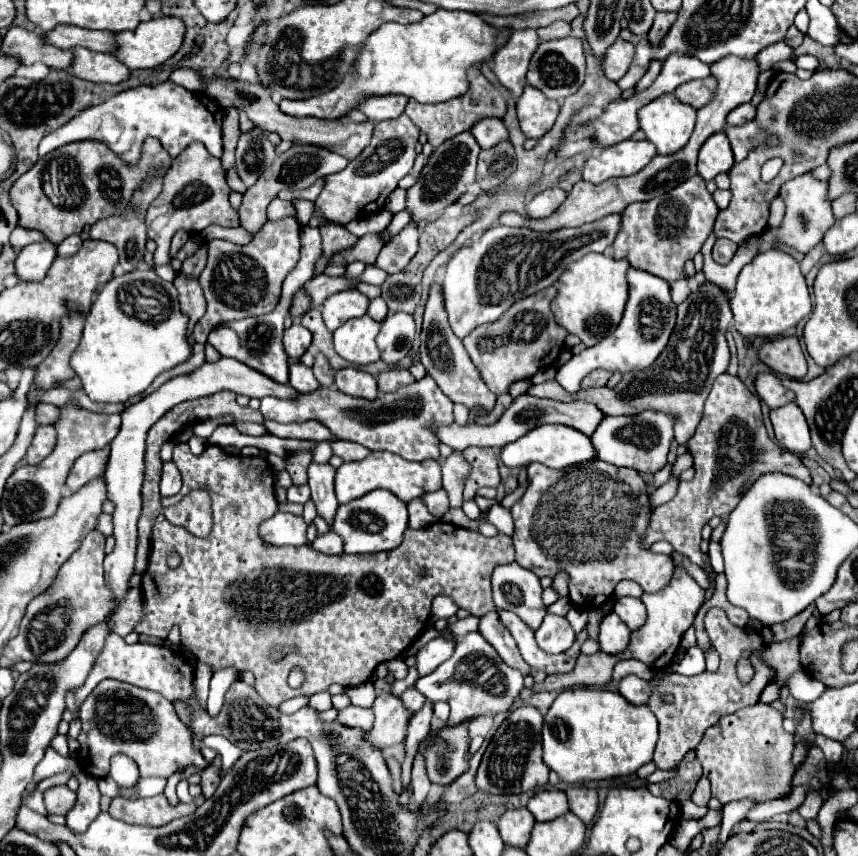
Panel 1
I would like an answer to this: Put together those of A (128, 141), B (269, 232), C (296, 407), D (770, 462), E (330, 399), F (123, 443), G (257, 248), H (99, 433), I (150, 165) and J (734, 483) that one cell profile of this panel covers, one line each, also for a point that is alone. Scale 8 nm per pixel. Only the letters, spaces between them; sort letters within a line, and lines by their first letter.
A
B G
C E
D J
F
H
I

